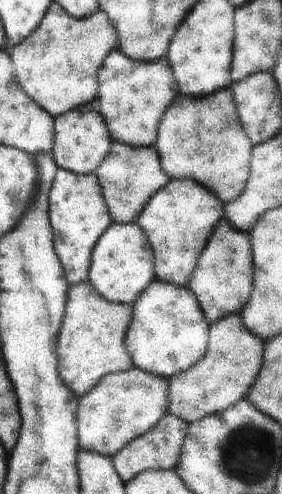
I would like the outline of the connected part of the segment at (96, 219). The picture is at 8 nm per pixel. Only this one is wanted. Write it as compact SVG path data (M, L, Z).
M59 169L56 186L52 189L52 224L56 226L56 248L60 250L60 262L68 270L68 282L79 285L90 282L91 261L99 238L108 230L114 220L103 197L102 184L95 173L81 175Z

